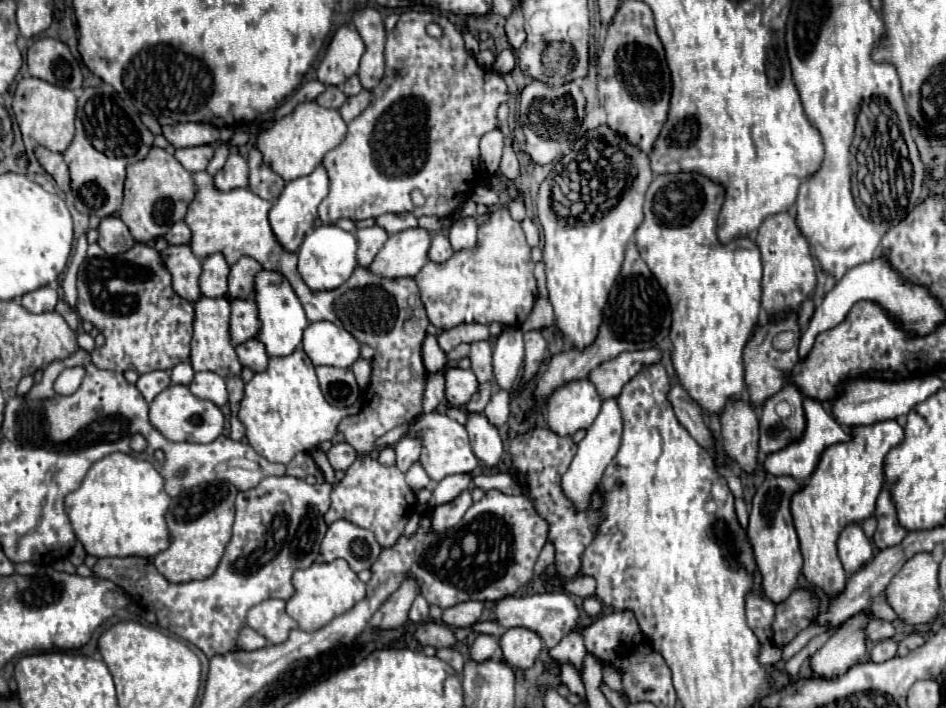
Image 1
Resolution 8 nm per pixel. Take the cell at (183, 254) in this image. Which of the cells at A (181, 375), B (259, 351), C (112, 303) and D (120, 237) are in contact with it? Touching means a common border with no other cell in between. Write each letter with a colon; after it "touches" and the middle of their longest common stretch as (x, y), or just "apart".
A: apart
B: apart
C: touches (171, 280)
D: apart

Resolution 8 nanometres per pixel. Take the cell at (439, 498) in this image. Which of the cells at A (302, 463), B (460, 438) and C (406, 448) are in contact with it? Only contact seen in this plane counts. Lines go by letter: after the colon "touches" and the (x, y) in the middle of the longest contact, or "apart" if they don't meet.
A: apart
B: touches (453, 474)
C: apart

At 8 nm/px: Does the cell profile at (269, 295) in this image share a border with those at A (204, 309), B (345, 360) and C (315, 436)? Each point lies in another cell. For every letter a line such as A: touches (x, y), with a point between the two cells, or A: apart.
A: apart
B: touches (302, 334)
C: touches (285, 355)

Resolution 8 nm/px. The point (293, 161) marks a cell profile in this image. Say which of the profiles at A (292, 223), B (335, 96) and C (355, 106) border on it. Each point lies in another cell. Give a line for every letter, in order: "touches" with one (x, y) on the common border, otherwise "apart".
A: touches (304, 175)
B: touches (325, 106)
C: touches (342, 117)

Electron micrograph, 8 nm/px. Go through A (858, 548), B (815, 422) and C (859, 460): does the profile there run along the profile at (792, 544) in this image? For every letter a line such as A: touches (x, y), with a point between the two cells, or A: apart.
A: apart
B: touches (786, 474)
C: touches (795, 529)

